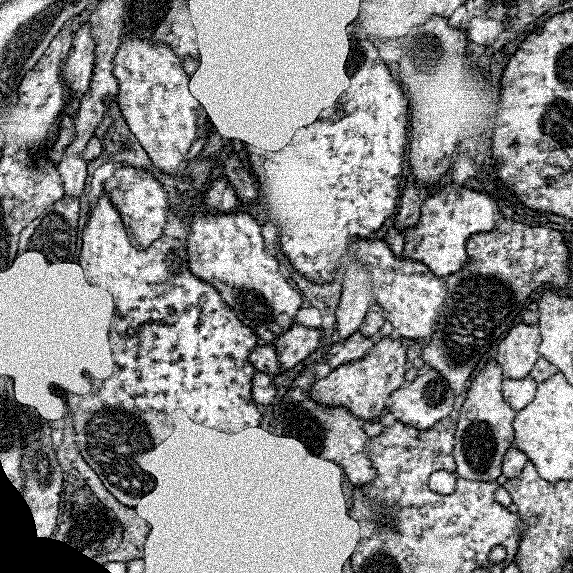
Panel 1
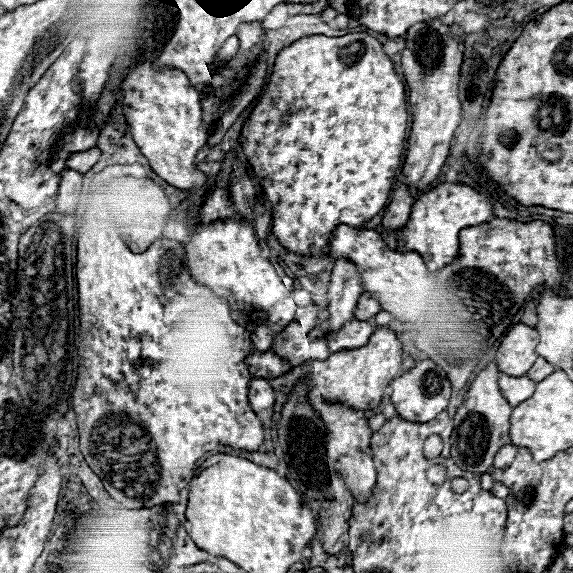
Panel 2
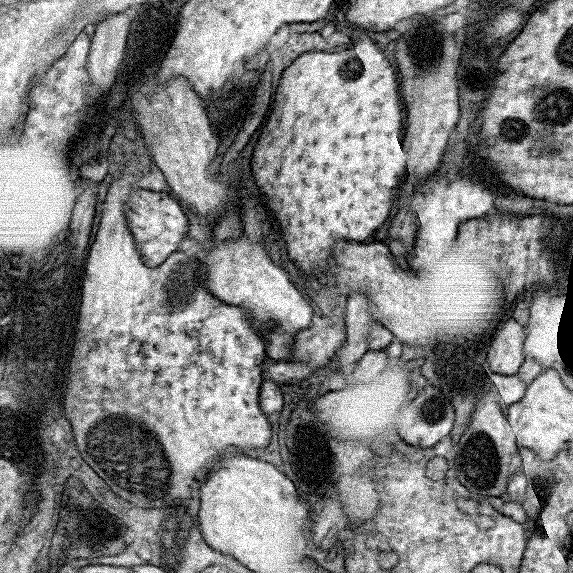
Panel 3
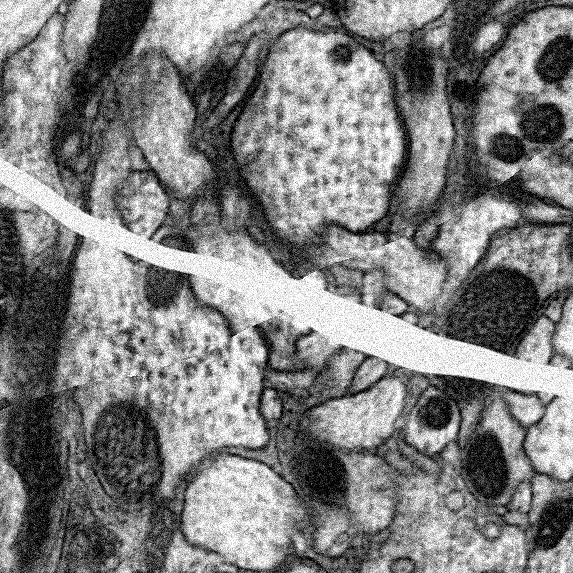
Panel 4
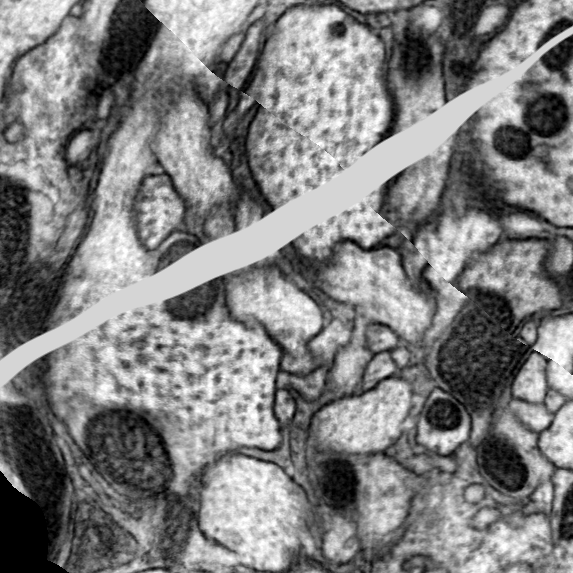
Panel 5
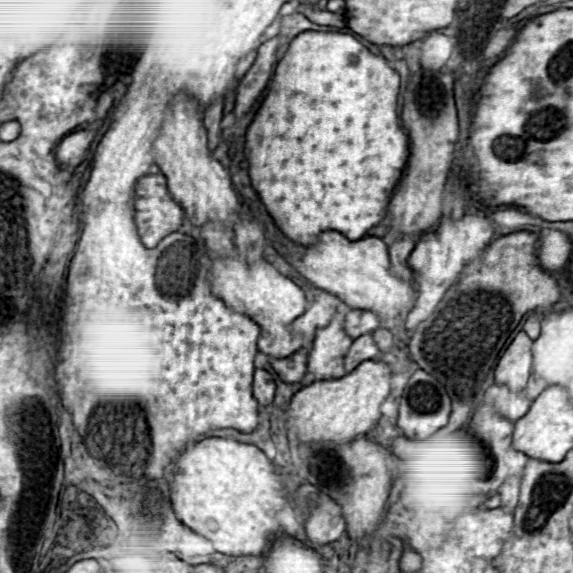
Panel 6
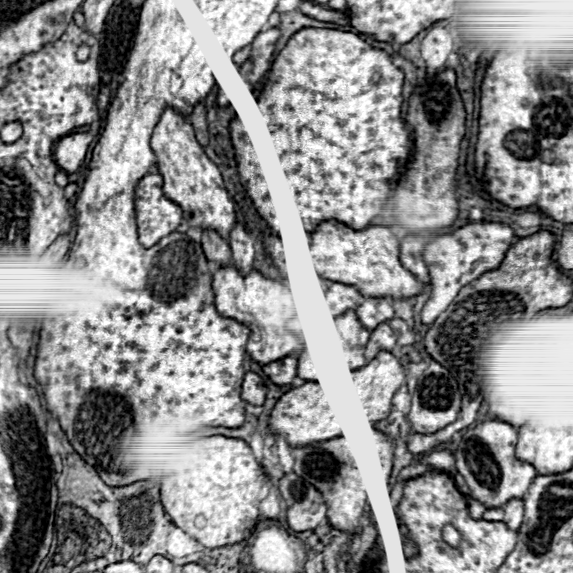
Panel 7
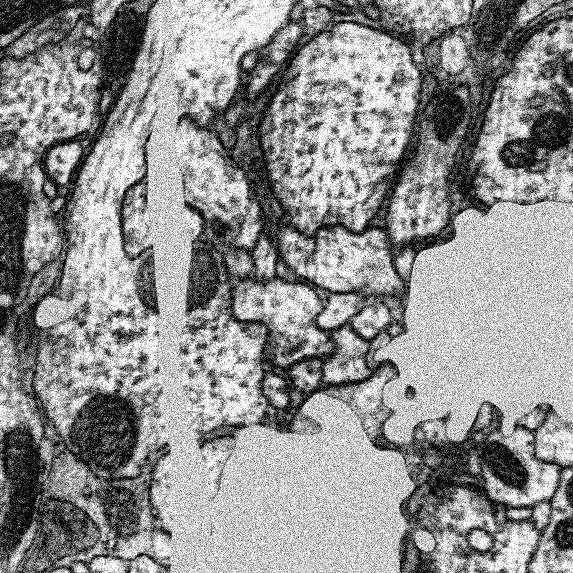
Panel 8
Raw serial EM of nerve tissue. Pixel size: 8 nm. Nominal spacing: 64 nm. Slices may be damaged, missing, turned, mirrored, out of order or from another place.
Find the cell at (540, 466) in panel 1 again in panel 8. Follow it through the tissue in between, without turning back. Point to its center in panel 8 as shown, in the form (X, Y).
(571, 437)

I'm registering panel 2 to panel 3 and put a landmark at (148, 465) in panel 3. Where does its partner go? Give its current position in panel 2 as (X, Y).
(141, 463)

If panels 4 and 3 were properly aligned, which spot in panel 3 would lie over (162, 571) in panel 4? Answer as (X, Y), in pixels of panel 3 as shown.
(177, 566)

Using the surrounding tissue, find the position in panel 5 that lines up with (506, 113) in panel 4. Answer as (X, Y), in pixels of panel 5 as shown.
(512, 105)

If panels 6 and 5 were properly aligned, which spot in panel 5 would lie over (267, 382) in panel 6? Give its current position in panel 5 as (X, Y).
(288, 402)

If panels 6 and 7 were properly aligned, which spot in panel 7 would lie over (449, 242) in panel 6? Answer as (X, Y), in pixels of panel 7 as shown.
(467, 239)

